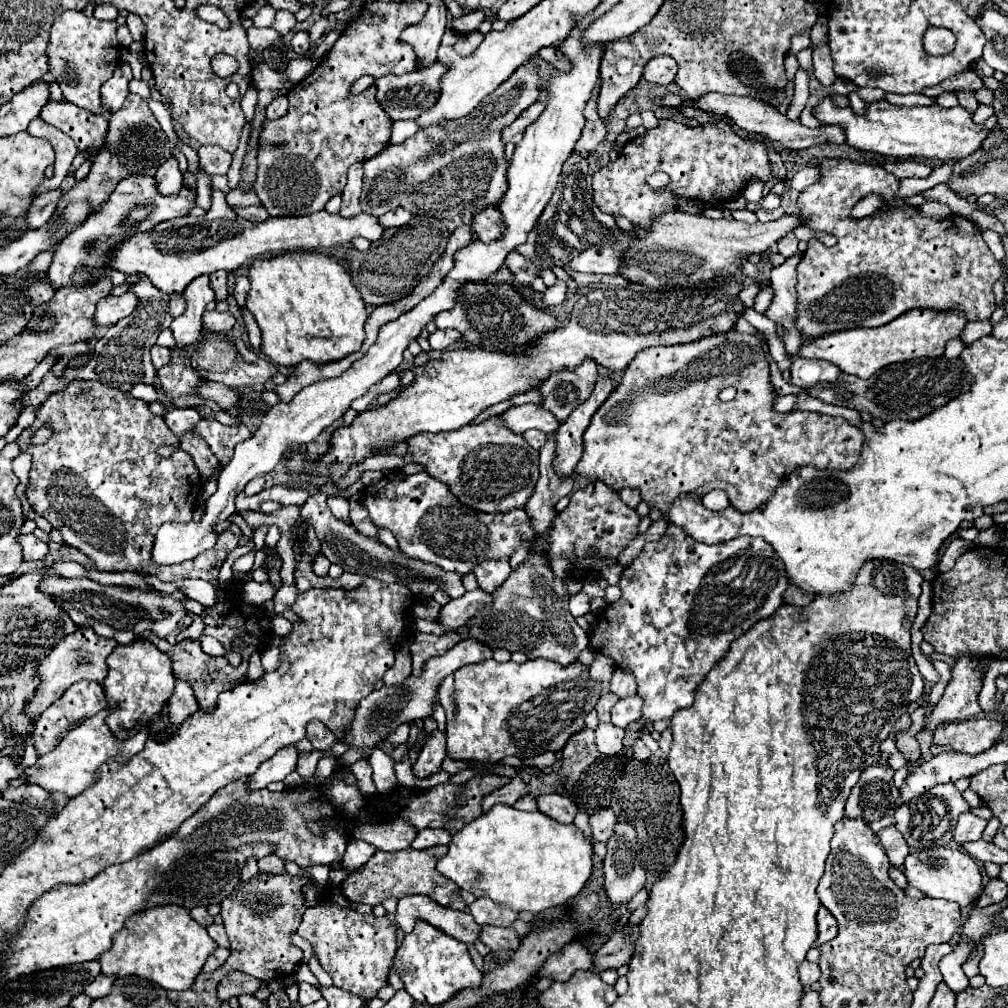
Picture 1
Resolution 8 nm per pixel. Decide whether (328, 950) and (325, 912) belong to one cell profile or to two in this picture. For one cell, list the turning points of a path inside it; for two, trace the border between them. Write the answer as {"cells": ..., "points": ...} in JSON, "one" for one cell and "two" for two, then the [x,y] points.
{"cells":"one","points":[[332,947]]}

